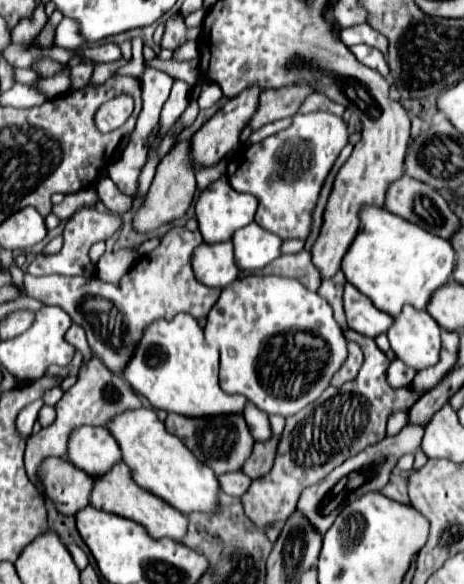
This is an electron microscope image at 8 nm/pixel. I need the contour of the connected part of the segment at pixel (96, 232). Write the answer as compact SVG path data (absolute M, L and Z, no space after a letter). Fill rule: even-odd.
M81 207L77 209L65 223L65 243L63 249L55 255L43 255L39 253L27 267L27 273L35 276L44 275L87 275L87 253L89 247L97 241L109 239L117 229L121 227L121 217L119 215L103 215L97 213L93 207Z

